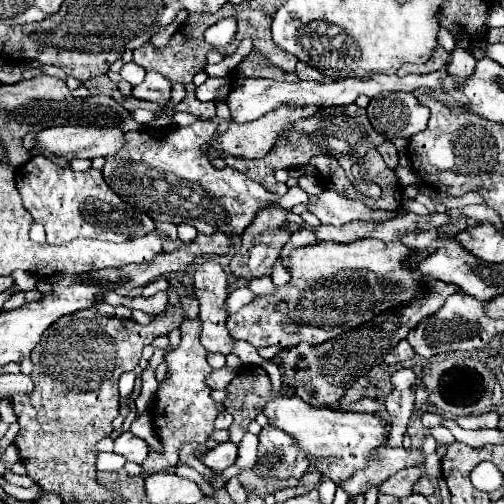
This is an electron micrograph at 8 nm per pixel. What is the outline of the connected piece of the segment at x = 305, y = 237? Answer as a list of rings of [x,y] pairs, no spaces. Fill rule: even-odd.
[[[307,230],[294,233],[281,251],[281,259],[284,267],[289,270],[289,254],[292,249],[311,244],[316,241],[316,235]]]

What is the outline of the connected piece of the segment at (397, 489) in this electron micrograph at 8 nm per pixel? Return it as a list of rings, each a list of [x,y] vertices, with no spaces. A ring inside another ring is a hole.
[[[404,468],[390,476],[378,490],[380,494],[392,494],[396,498],[404,498],[412,494],[412,486],[422,478],[420,468]]]

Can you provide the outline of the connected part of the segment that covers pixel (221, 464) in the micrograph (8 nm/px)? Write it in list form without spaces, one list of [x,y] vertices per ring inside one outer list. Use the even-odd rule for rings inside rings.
[[[224,442],[214,446],[212,450],[194,450],[194,456],[210,470],[214,472],[222,472],[224,468],[232,466],[238,454],[238,446],[232,442]]]

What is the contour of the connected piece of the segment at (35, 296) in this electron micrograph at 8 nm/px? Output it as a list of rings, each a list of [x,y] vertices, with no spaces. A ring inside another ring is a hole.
[[[32,290],[32,292],[14,292],[6,302],[4,302],[4,308],[2,312],[6,310],[12,310],[12,308],[20,308],[24,306],[24,302],[34,302],[34,300],[40,300],[40,292],[38,290]]]

